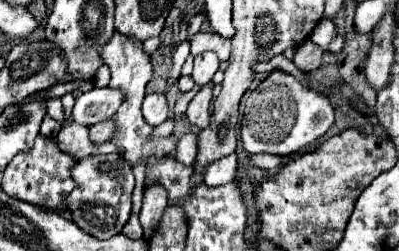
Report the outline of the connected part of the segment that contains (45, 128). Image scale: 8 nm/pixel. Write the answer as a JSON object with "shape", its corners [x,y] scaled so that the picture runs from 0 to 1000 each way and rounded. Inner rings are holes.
{"shape":[[[115,454],[100,502],[100,534],[105,542],[133,546],[143,538],[150,514],[153,514],[153,494],[148,494],[143,482],[125,470],[125,462]]]}

